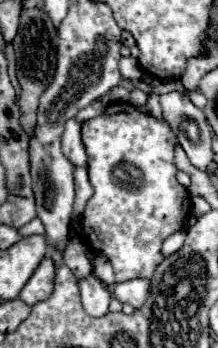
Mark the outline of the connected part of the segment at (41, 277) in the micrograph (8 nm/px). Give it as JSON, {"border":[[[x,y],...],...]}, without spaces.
{"border":[[[44,258],[40,266],[36,268],[36,272],[26,282],[26,286],[22,288],[20,298],[30,306],[40,300],[46,300],[54,290],[54,270],[56,268],[54,268],[52,258]]]}

